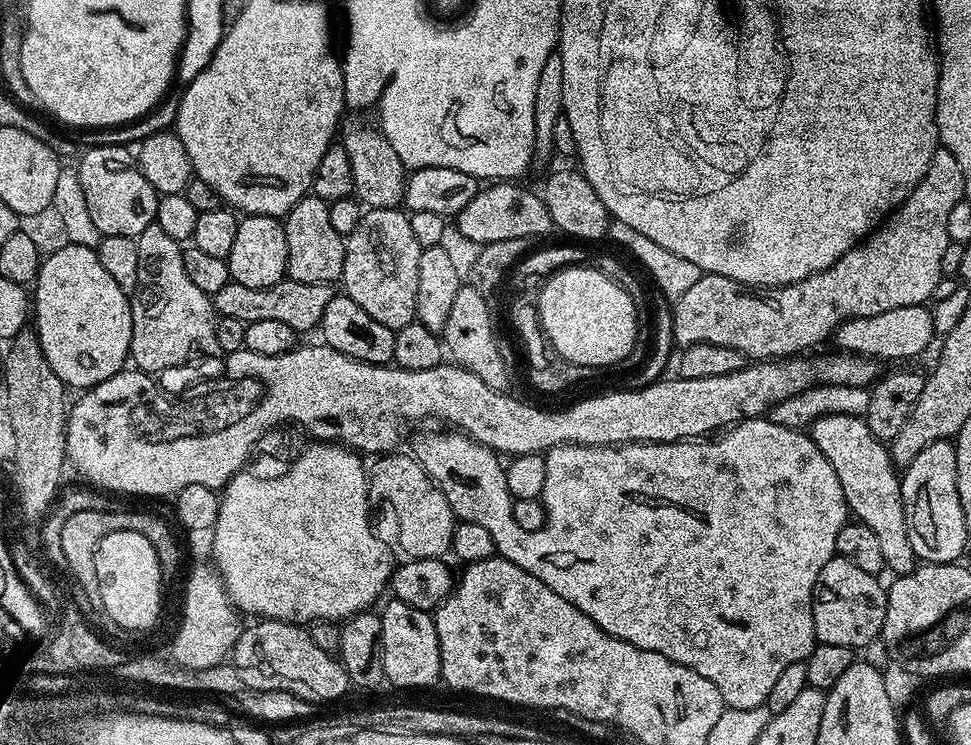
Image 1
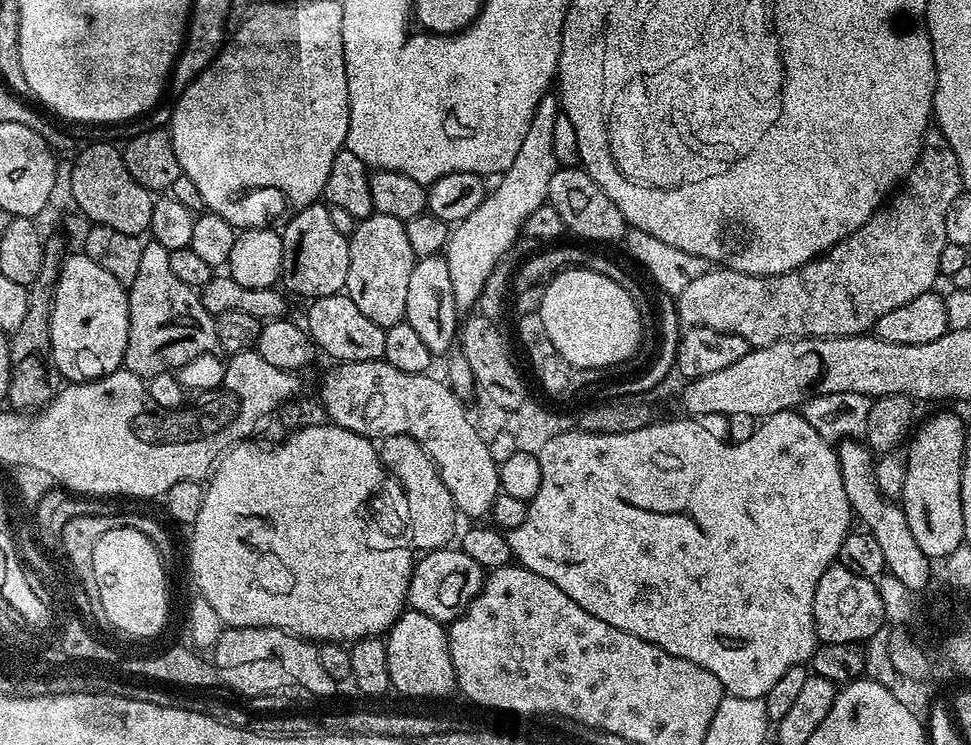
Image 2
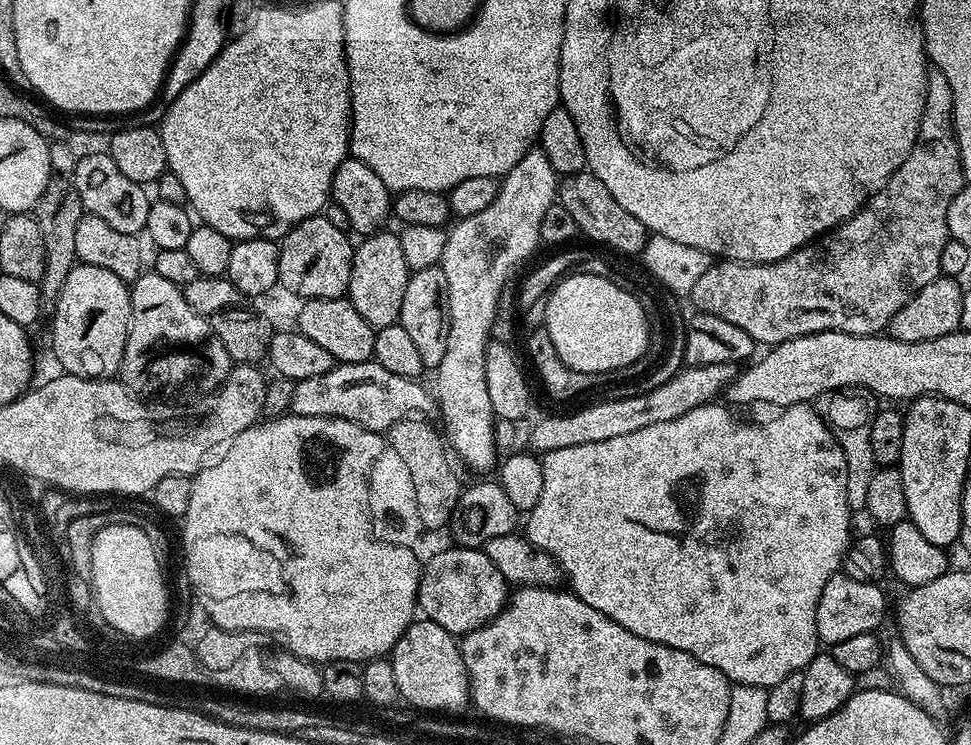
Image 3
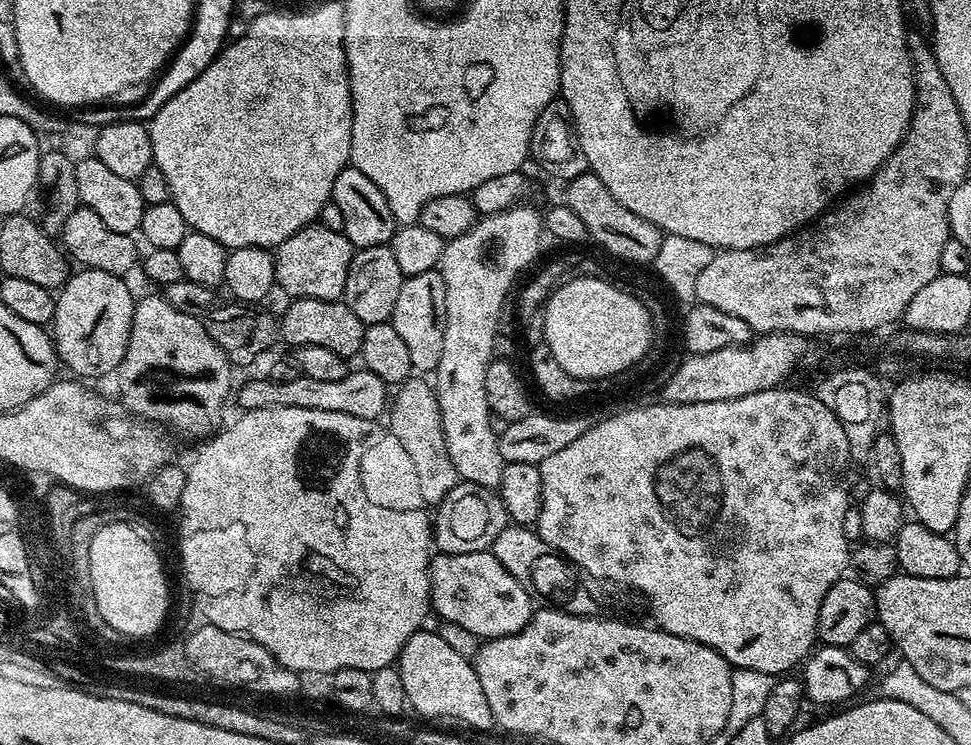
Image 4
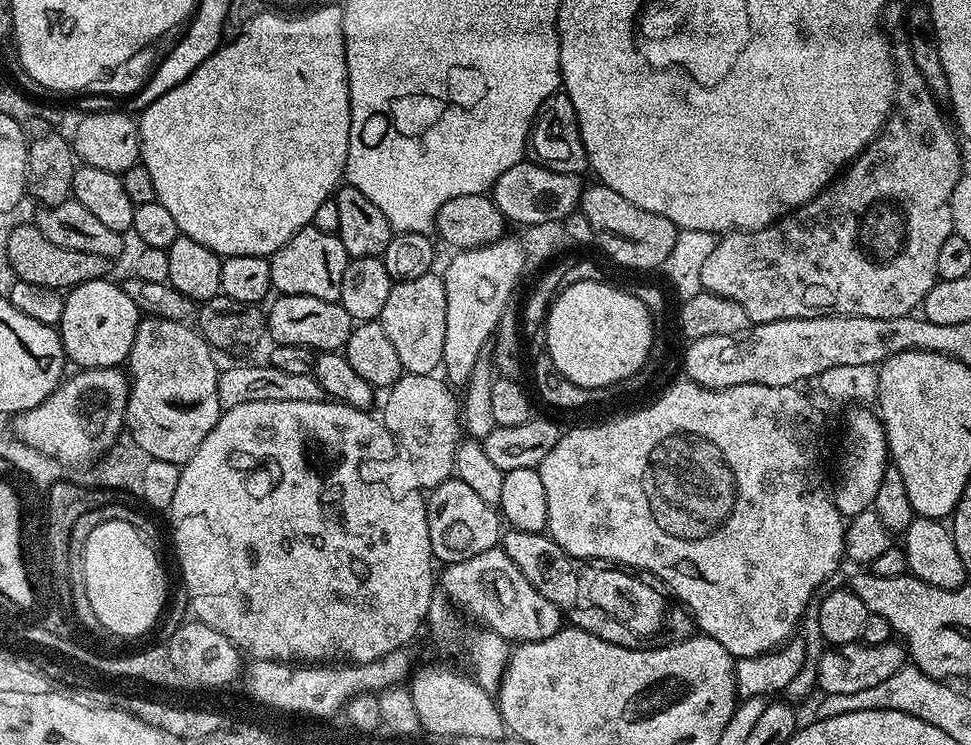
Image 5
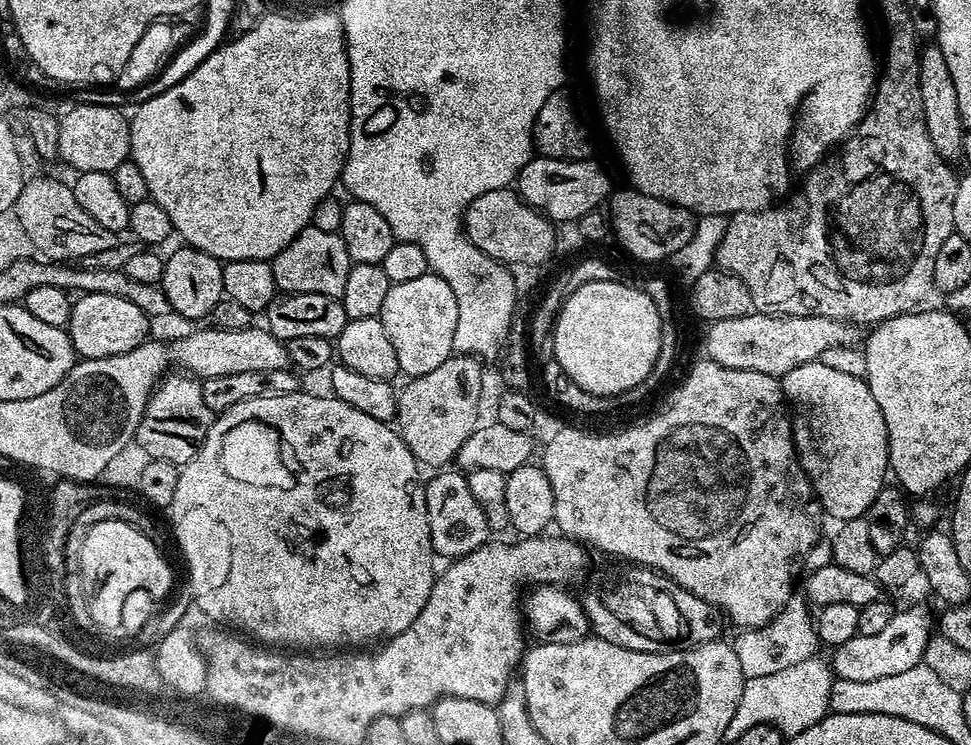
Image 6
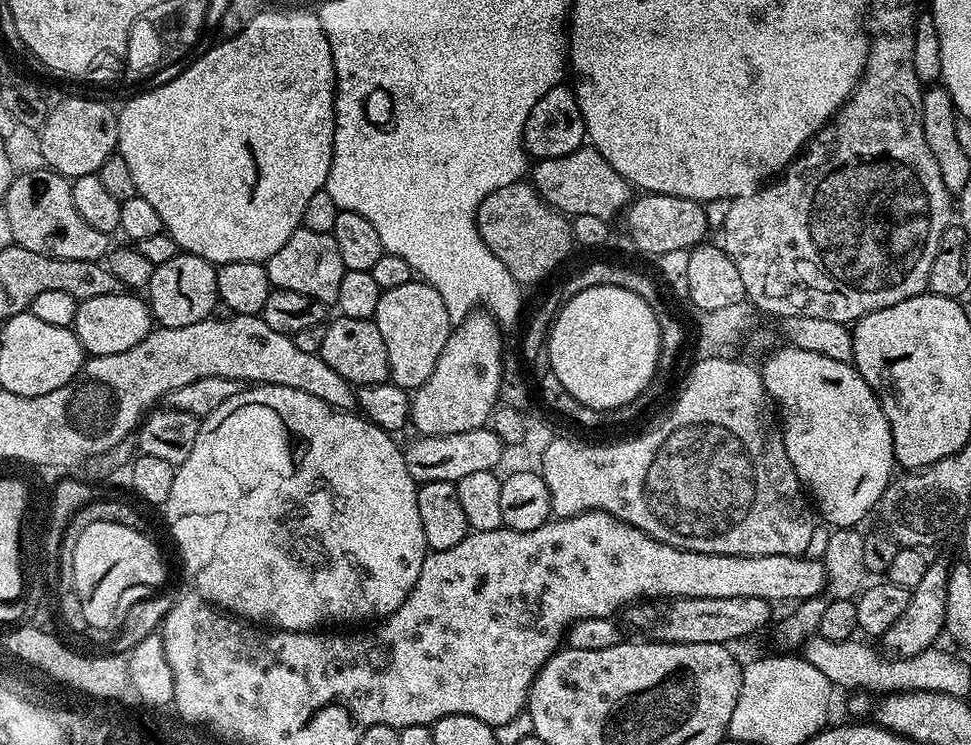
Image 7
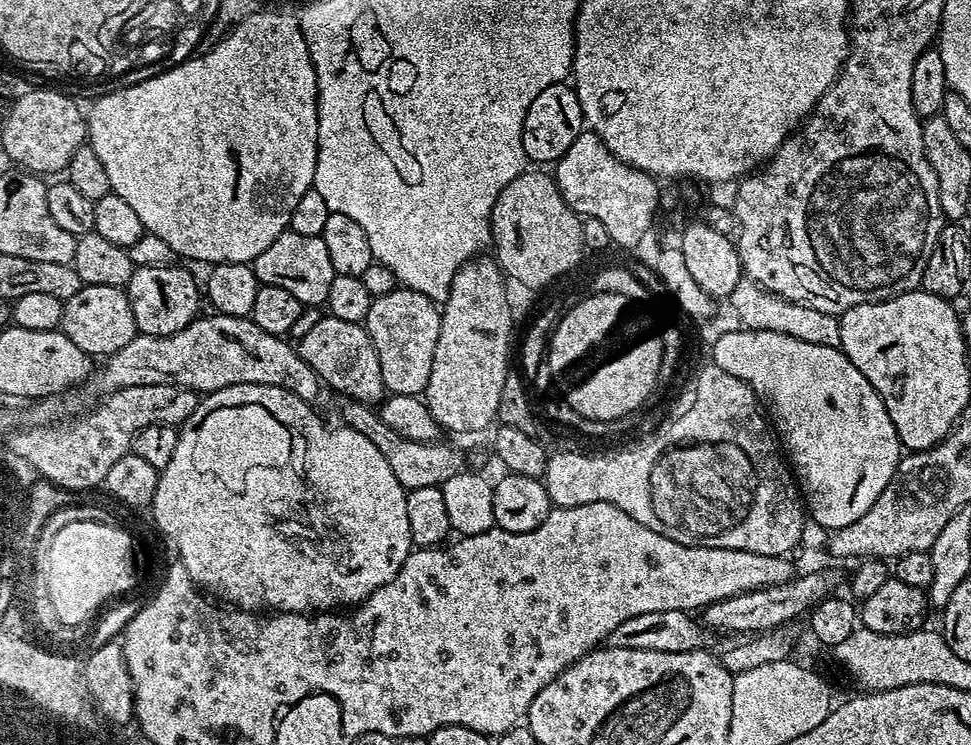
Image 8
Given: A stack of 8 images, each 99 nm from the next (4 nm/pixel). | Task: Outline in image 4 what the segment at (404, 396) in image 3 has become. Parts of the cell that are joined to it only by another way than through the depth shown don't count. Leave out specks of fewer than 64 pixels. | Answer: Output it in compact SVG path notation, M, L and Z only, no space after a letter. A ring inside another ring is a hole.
M367 370L349 371L348 375L338 378L338 382L322 382L318 378L297 374L290 382L276 382L267 378L248 380L235 393L244 410L259 408L281 408L294 406L302 410L334 410L338 414L354 414L354 418L379 421L390 404L390 388L378 378L378 374Z

